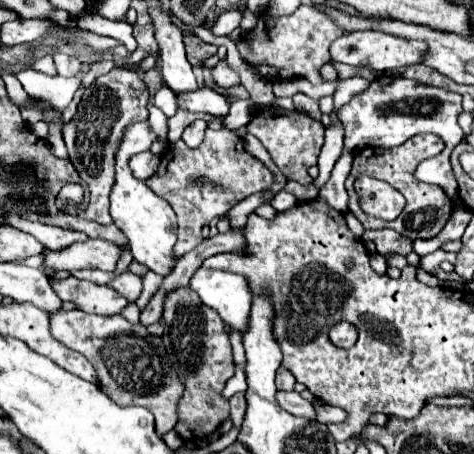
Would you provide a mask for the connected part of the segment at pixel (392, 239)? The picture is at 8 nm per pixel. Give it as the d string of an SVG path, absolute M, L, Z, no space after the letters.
M367 230L363 240L371 240L377 246L377 252L387 260L391 254L407 256L413 250L413 242L407 236L401 236L395 230Z

